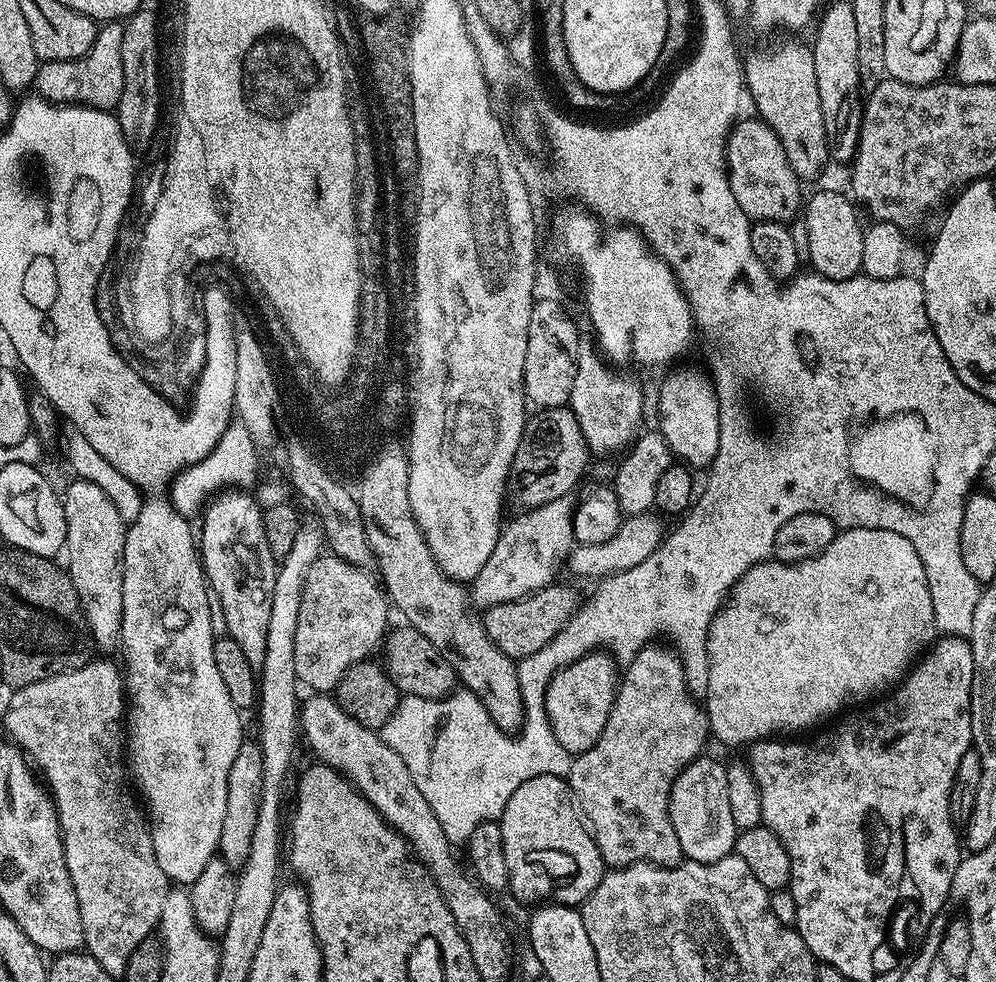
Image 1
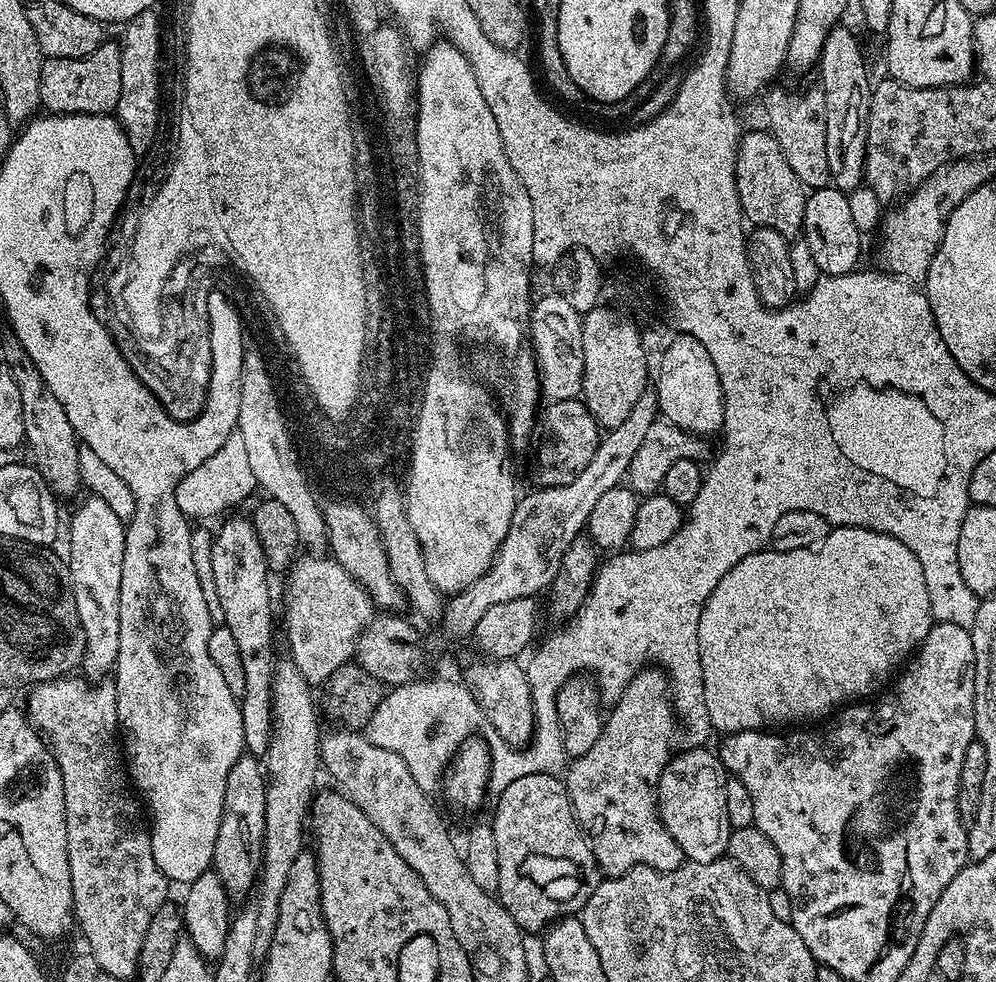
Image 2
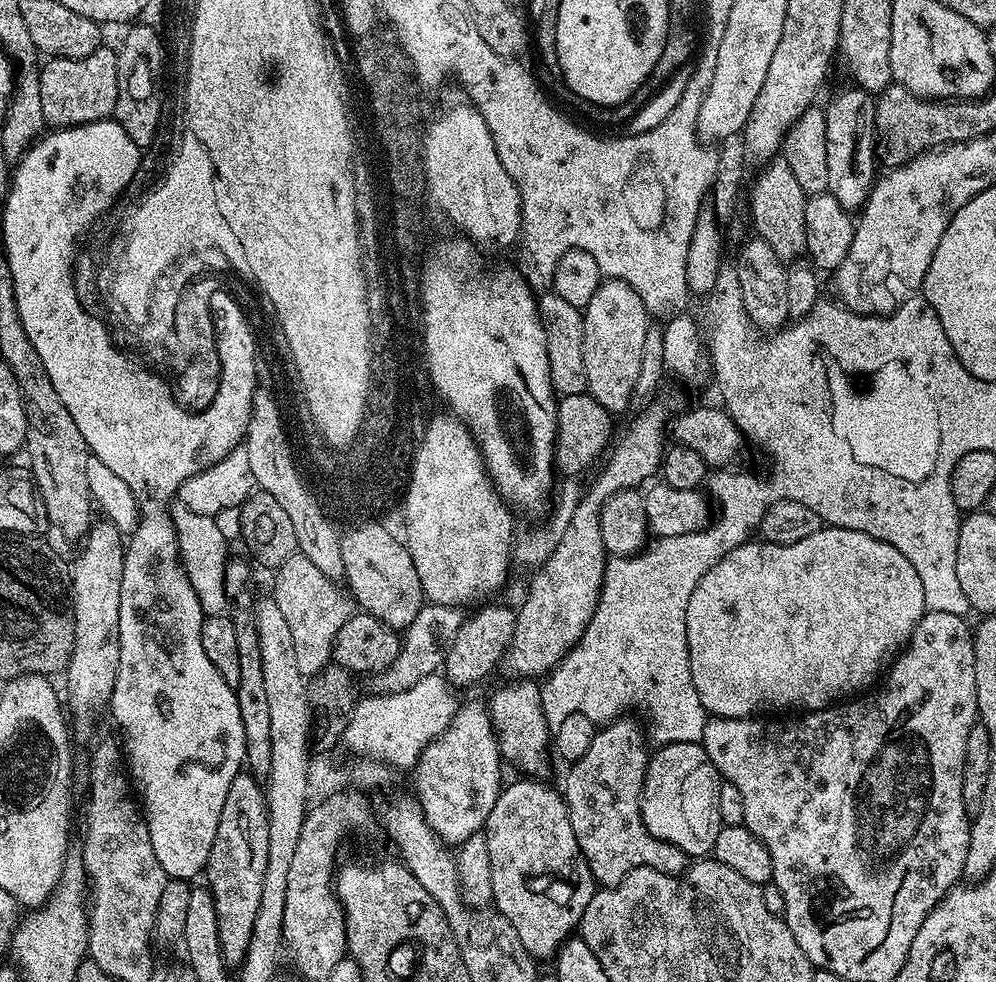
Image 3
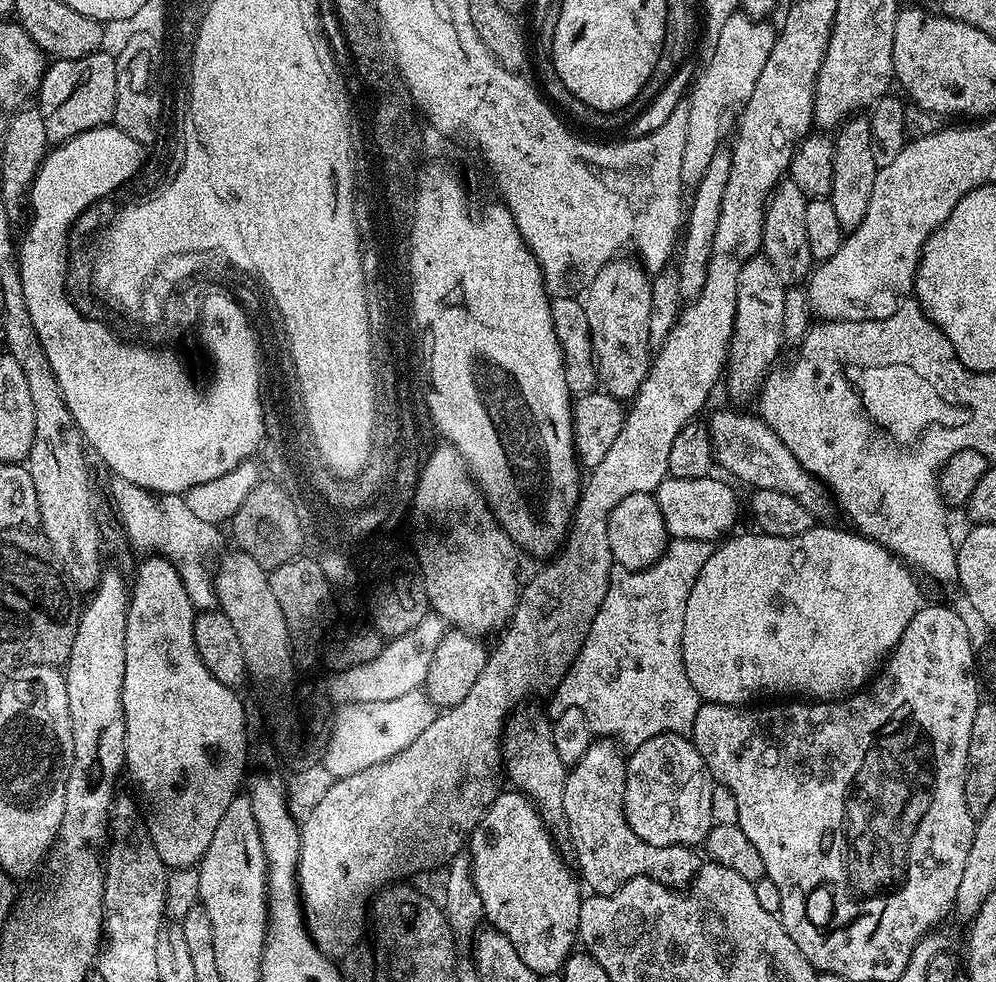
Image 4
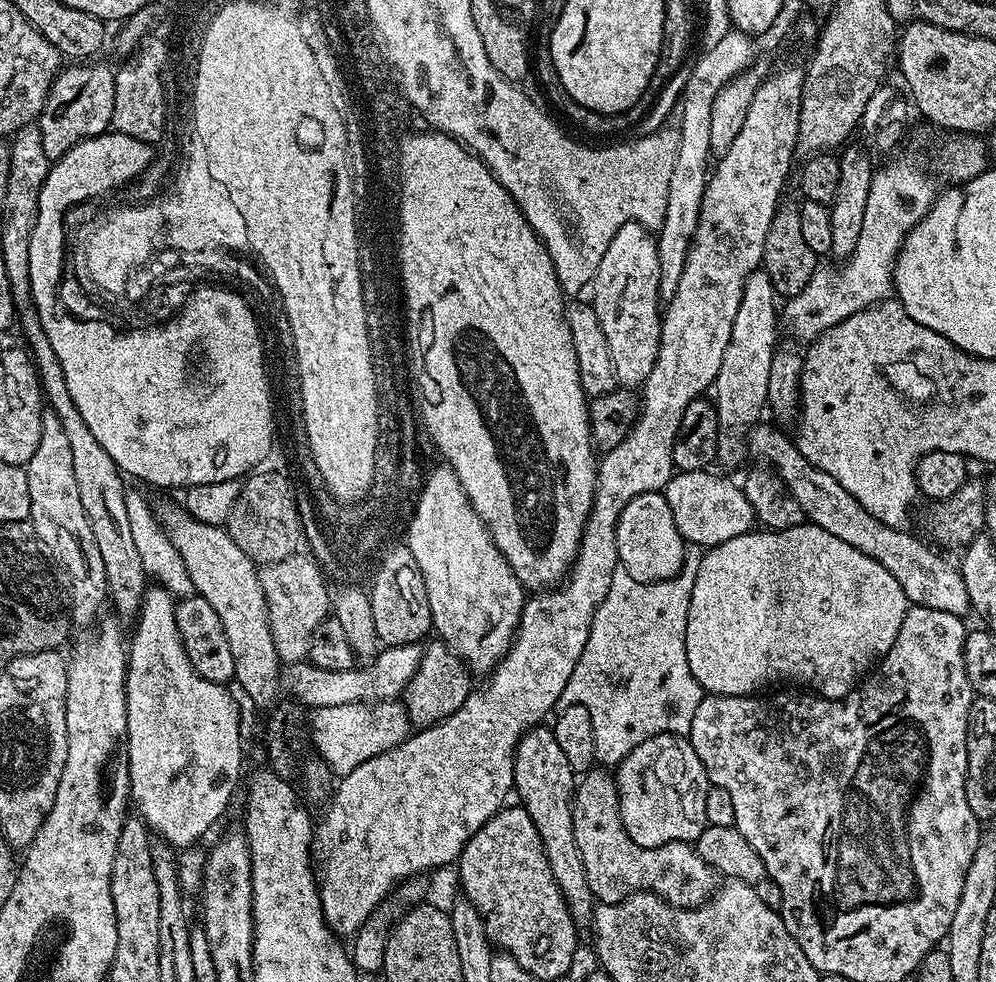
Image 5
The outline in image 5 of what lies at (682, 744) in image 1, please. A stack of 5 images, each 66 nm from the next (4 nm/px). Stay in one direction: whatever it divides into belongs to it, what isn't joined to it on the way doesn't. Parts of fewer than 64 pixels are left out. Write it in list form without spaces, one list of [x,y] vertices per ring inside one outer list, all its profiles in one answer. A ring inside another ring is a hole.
[[[596,766],[583,773],[572,796],[572,813],[574,814],[574,842],[578,842],[578,850],[582,854],[582,866],[586,866],[586,878],[590,882],[593,897],[602,904],[617,904],[635,892],[653,892],[667,904],[679,908],[696,908],[707,904],[708,899],[718,887],[718,876],[714,869],[696,853],[691,843],[680,844],[670,842],[657,848],[643,848],[626,834],[626,826],[622,826],[620,817],[620,799],[616,789],[616,778],[611,771]]]

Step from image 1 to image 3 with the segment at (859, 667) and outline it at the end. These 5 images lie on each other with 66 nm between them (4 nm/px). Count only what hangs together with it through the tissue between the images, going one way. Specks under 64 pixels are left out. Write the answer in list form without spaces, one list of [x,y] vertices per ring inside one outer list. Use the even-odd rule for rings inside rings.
[[[821,526],[817,532],[810,534],[810,538],[801,538],[798,542],[759,543],[749,542],[738,546],[730,554],[726,554],[726,558],[719,560],[702,578],[702,582],[694,586],[690,602],[686,606],[686,642],[690,650],[690,672],[694,688],[698,690],[698,698],[702,698],[702,706],[708,711],[709,717],[746,718],[755,717],[757,714],[780,714],[783,713],[780,712],[783,708],[827,708],[871,689],[881,679],[882,670],[891,665],[912,637],[926,611],[922,578],[918,578],[918,570],[910,566],[910,558],[906,558],[906,554],[898,554],[894,546],[878,538],[870,538],[870,534],[831,526]]]

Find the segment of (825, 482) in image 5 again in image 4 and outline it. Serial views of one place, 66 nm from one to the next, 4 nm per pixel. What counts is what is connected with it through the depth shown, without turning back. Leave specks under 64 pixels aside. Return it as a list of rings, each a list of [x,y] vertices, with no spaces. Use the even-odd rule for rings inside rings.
[[[716,412],[709,420],[706,420],[706,427],[710,438],[712,439],[712,454],[717,465],[720,464],[729,472],[729,477],[737,476],[744,484],[749,484],[752,490],[778,490],[782,494],[790,494],[790,498],[794,498],[802,506],[806,506],[806,510],[810,510],[810,514],[814,518],[820,516],[828,516],[834,512],[834,500],[826,491],[824,484],[817,476],[811,476],[809,472],[798,462],[798,458],[794,458],[794,454],[790,454],[790,450],[780,438],[778,434],[774,434],[764,420],[759,415],[751,414],[747,416],[744,412]]]

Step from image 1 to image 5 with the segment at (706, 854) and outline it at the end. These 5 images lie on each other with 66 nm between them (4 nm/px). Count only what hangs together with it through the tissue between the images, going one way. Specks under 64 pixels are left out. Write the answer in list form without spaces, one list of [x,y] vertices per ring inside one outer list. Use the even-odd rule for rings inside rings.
[[[669,732],[666,734],[658,734],[646,738],[638,746],[634,746],[634,750],[630,750],[630,754],[624,756],[623,762],[615,769],[616,789],[618,790],[618,798],[620,799],[620,817],[622,818],[622,826],[626,826],[626,834],[630,834],[630,838],[634,838],[634,842],[643,848],[657,848],[663,844],[670,842],[679,842],[686,844],[695,842],[702,834],[702,830],[708,827],[708,819],[706,818],[706,794],[710,787],[708,783],[708,775],[702,766],[702,758],[698,758],[698,754],[694,754],[694,746],[687,738],[683,736],[672,736]]]

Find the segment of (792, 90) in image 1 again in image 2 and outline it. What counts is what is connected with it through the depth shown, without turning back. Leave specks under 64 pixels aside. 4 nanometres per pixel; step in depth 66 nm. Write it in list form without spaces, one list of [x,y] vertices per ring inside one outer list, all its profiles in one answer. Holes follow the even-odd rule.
[[[812,86],[805,92],[787,92],[784,88],[775,88],[773,87],[763,99],[765,98],[764,108],[768,111],[769,125],[767,124],[767,127],[782,150],[782,158],[786,158],[790,170],[798,174],[798,182],[804,185],[805,189],[815,190],[829,187],[830,166],[826,159],[824,91],[818,86]]]

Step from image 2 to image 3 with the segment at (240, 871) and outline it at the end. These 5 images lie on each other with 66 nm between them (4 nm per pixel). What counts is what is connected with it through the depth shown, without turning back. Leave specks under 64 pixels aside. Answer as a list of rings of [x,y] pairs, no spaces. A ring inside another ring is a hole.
[[[241,770],[234,782],[230,782],[206,869],[206,887],[214,898],[214,910],[218,910],[218,942],[222,942],[225,965],[243,964],[244,955],[250,946],[254,917],[258,915],[258,901],[262,898],[262,882],[266,878],[269,846],[265,791],[257,777]]]

